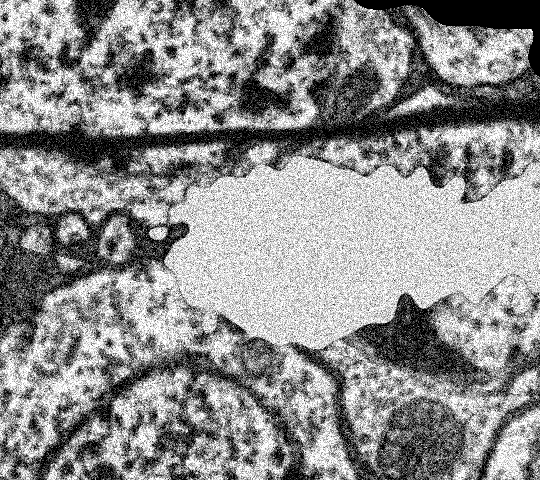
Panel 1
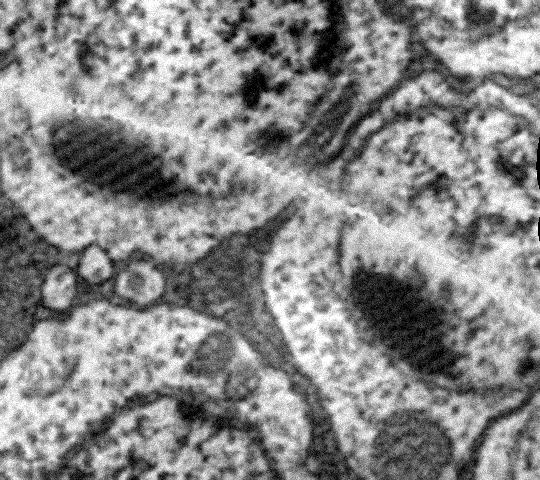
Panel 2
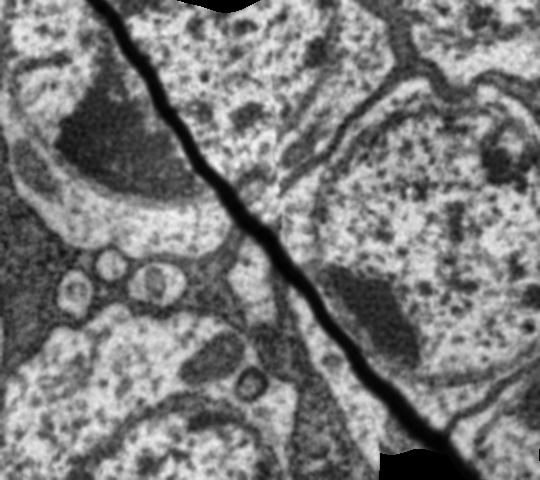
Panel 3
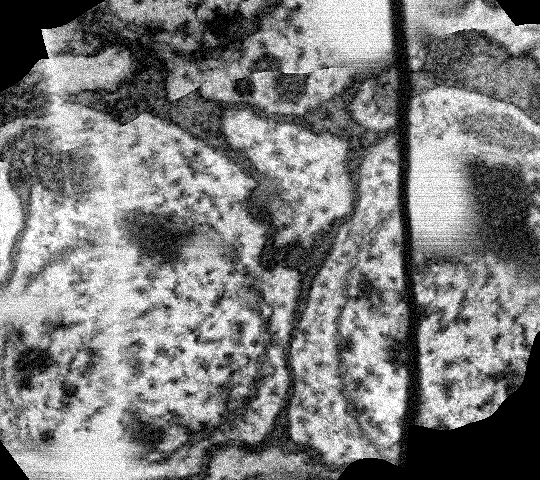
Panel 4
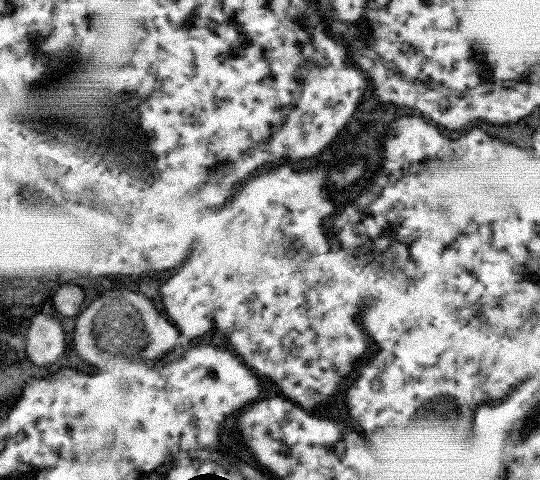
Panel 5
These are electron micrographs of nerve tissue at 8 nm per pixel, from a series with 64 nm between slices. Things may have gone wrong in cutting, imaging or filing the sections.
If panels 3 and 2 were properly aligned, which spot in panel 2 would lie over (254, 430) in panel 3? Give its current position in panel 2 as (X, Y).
(243, 430)

